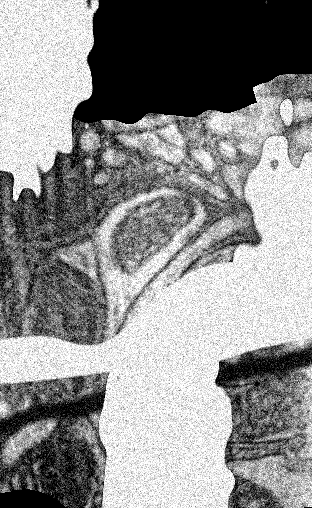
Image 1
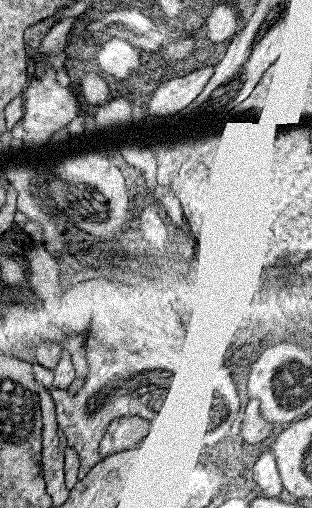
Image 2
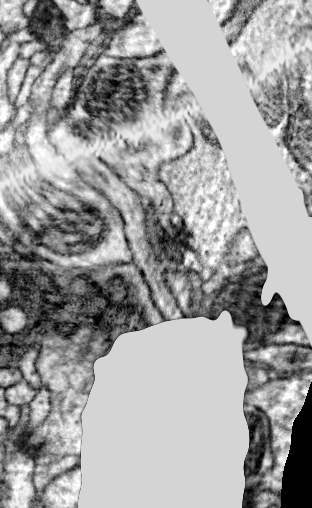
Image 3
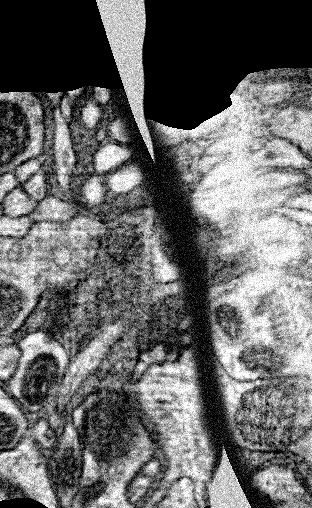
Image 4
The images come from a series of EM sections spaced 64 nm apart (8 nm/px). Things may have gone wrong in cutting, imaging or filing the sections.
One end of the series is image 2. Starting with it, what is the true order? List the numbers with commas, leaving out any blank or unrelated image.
2, 4, 3, 1

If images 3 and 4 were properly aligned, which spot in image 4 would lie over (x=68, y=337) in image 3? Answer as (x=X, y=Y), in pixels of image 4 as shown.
(x=79, y=239)

